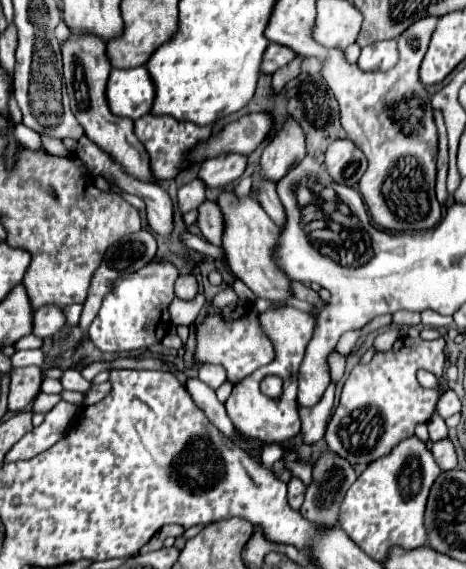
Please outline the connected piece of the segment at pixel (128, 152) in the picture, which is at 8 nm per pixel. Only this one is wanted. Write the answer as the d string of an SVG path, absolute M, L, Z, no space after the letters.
M70 35L68 41L62 43L62 63L64 63L64 85L70 97L70 107L78 117L80 125L84 127L84 133L104 151L110 151L110 155L126 169L126 173L134 175L140 181L154 181L148 153L142 147L142 143L138 143L132 121L110 113L110 107L106 103L104 97L106 81L112 69L106 57L106 43L102 43L102 39L94 39L94 35L86 35L86 39L74 39L74 35Z

